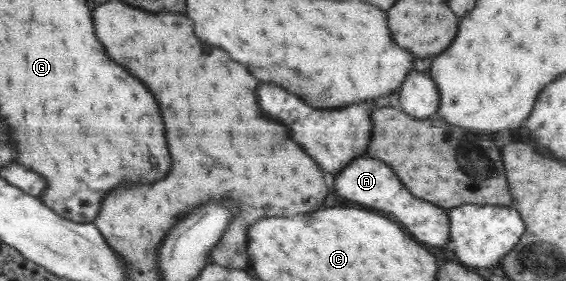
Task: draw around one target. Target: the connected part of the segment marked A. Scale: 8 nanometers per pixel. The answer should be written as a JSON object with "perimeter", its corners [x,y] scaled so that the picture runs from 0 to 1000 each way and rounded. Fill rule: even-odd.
{"perimeter":[[[648,552],[624,566],[592,633],[592,676],[595,690],[610,698],[613,712],[624,712],[631,726],[652,733],[670,754],[684,754],[698,769],[740,861],[761,868],[761,875],[783,875],[793,854],[793,769],[790,747],[758,726],[751,712],[740,712],[723,690],[719,669],[712,669],[708,641],[698,626],[698,612],[673,569],[659,569]]]}

